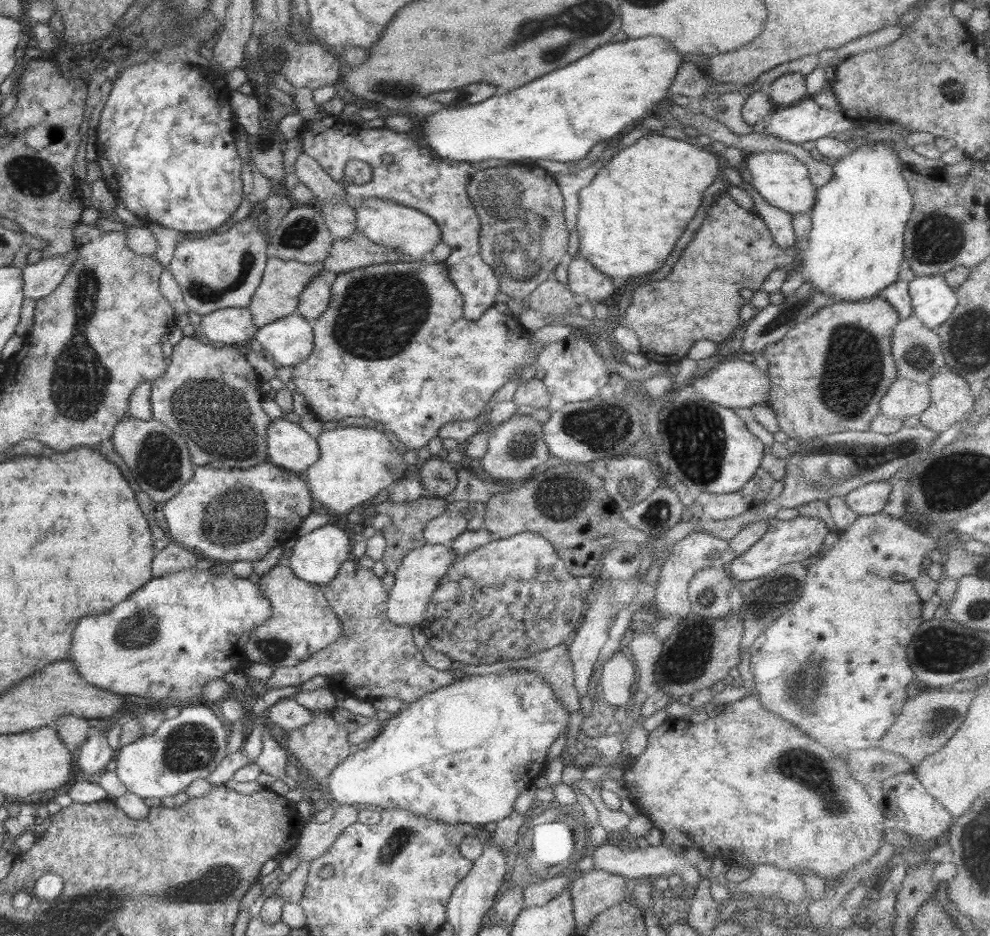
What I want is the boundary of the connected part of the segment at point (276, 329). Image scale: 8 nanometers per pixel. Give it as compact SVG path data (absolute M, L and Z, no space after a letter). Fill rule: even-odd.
M297 312L261 326L255 339L273 362L288 367L306 360L314 348L312 323Z

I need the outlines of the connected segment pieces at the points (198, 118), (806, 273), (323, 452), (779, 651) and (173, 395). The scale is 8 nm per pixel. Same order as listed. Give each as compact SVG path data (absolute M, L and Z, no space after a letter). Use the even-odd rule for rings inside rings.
M170 60L168 64L156 61L145 61L127 66L122 75L120 75L110 91L103 111L101 112L100 121L97 128L97 159L108 160L108 162L99 162L98 166L102 171L102 180L109 186L112 191L120 192L124 190L128 196L136 196L136 206L142 210L158 210L158 212L140 212L135 214L146 223L154 222L164 227L170 227L172 230L180 232L203 232L205 230L215 230L225 225L229 218L232 218L235 210L240 206L243 197L242 178L240 171L243 166L240 150L235 145L235 127L236 122L233 118L233 112L229 105L230 89L226 84L224 76L212 72L207 66L192 66L183 63L181 60Z
M883 141L865 142L865 144L862 144L856 150L851 151L849 155L844 155L837 164L834 164L833 173L828 182L825 182L824 186L817 189L815 205L810 213L811 230L808 233L808 240L807 242L796 242L795 246L801 248L801 261L803 262L801 273L806 280L805 282L810 283L816 290L828 295L829 302L857 301L876 297L883 288L890 286L898 280L900 262L905 260L903 253L905 226L910 220L911 210L913 210L912 193L909 191L908 185L902 176L902 166L903 162L900 161L890 143Z
M358 424L352 428L322 430L316 439L319 459L307 470L310 498L316 509L328 514L348 514L360 504L373 500L394 480L404 477L411 466L404 461L402 450L380 427Z
M880 512L856 518L850 528L844 529L839 534L838 541L831 548L823 549L820 557L813 558L812 564L806 567L806 580L801 597L794 603L788 615L776 620L775 624L768 625L767 630L754 639L753 646L750 648L750 670L755 678L754 690L765 708L781 716L785 721L796 725L802 733L814 738L822 746L826 746L830 752L834 752L834 756L838 754L838 757L846 758L851 750L875 748L875 742L878 742L887 733L887 730L900 716L905 700L908 698L906 686L915 681L912 667L906 662L906 649L916 629L924 620L922 618L922 600L917 595L913 580L920 576L924 557L937 547L937 542L924 534L922 528L911 528L901 519L888 517L884 512ZM894 574L902 574L906 580L910 581L894 580Z
M184 336L173 346L171 359L167 363L164 375L152 381L152 416L184 438L196 466L247 469L268 460L266 431L271 418L262 409L264 395L259 387L261 380L254 367L247 362L247 355L230 345L220 348L203 341L200 336Z

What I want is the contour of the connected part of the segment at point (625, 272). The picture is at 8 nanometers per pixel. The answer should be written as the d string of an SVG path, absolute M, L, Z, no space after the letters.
M655 133L654 135L644 135L633 145L618 151L597 171L591 183L579 192L580 210L578 211L576 226L580 238L579 253L586 260L589 260L600 272L603 272L606 276L609 276L613 281L618 283L622 282L622 280L634 280L634 277L644 276L646 272L660 270L660 266L666 262L668 254L672 252L674 244L678 242L678 236L682 234L682 228L696 216L698 208L702 206L702 192L717 178L716 174L718 174L719 161L720 159L718 159L717 154L710 148L704 148L697 144L682 141L681 139L674 139Z

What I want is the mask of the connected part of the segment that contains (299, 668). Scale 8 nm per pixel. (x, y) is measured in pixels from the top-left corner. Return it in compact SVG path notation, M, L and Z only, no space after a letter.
M350 558L340 567L336 578L332 582L321 587L328 604L334 614L341 620L343 633L341 637L332 642L332 645L312 654L308 662L300 662L296 666L280 666L274 670L272 677L266 680L266 690L284 688L285 686L297 686L314 676L326 676L328 683L336 684L343 688L348 696L359 700L372 702L380 697L399 698L405 705L416 702L416 699L430 691L438 690L442 686L448 686L458 680L458 673L436 670L424 660L423 654L417 649L412 635L412 627L404 627L393 623L386 616L386 601L389 592L384 589L382 579L373 570L364 569L358 560Z

